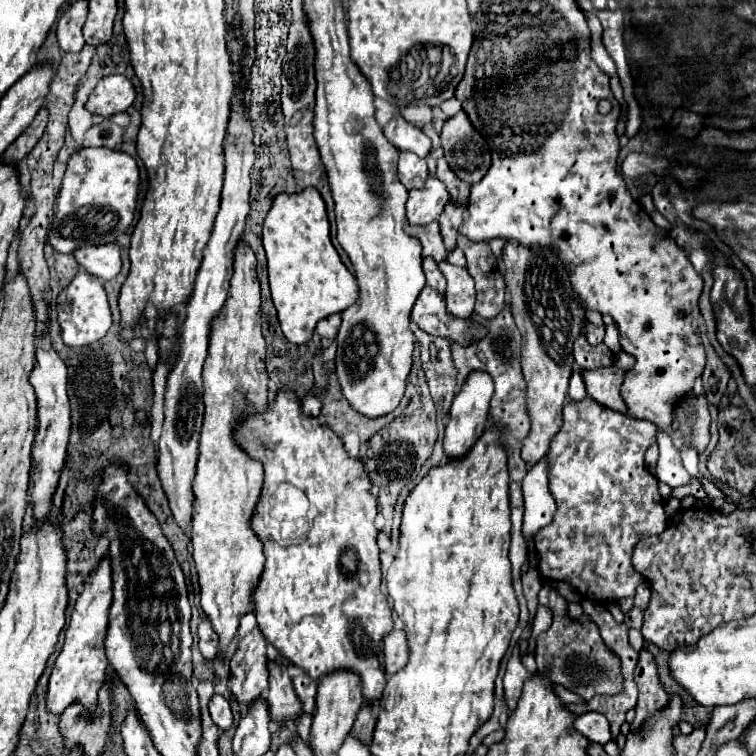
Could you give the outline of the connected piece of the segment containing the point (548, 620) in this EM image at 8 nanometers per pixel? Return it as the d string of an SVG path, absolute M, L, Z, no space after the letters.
M538 606L536 615L533 619L532 633L530 641L528 640L528 648L525 652L521 653L521 657L532 653L536 648L536 636L538 634L546 631L552 624L553 614L549 608L546 606Z

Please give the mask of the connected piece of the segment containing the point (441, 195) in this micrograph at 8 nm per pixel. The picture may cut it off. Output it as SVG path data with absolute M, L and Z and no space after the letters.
M428 176L422 188L412 188L406 202L410 224L430 224L438 220L446 202L450 200L444 184L436 176Z

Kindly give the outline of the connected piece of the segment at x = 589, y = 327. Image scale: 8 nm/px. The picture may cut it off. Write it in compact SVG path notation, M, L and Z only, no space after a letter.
M586 324L586 338L592 346L598 346L604 340L604 326L594 326L594 324Z

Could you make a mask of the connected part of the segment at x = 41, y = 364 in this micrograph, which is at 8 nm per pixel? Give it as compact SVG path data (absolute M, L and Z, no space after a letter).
M38 348L36 358L38 358L38 364L36 364L34 372L30 374L30 384L34 388L36 402L38 402L38 428L36 428L36 436L34 436L34 444L32 444L32 464L34 464L32 516L38 524L42 524L50 510L52 496L56 492L60 472L62 472L64 460L66 460L66 446L68 446L68 436L70 436L70 402L68 402L68 394L66 394L66 366L60 360L60 356L52 350L42 352Z

